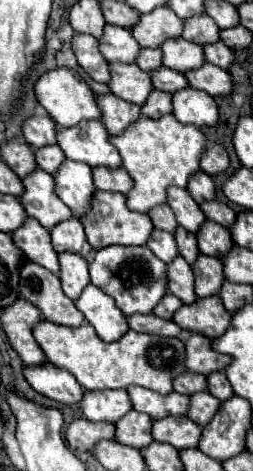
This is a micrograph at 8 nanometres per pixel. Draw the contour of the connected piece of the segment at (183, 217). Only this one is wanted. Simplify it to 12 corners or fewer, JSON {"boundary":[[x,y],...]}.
{"boundary":[[170,188],[168,204],[180,226],[198,232],[206,222],[188,190]]}

